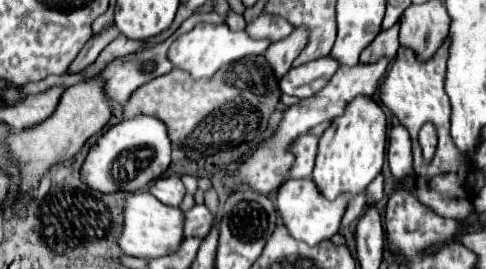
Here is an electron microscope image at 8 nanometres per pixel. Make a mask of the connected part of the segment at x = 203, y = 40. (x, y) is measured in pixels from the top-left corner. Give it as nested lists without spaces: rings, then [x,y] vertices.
[[[199,22],[193,26],[193,30],[181,34],[167,52],[167,58],[171,60],[171,64],[179,70],[185,70],[191,74],[193,80],[199,78],[211,78],[217,68],[231,64],[243,56],[251,56],[251,54],[263,54],[269,46],[269,40],[253,40],[249,38],[247,32],[233,32],[227,24],[215,26],[215,24],[207,24],[207,22]]]

